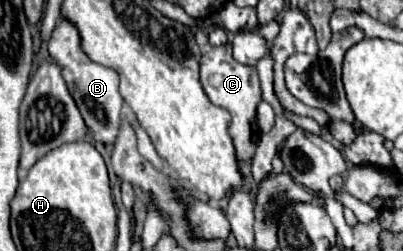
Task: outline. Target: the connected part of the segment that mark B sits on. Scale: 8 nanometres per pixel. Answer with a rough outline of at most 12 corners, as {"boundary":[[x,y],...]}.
{"boundary":[[66,18],[48,42],[96,142],[120,128],[118,74],[92,62]]}

